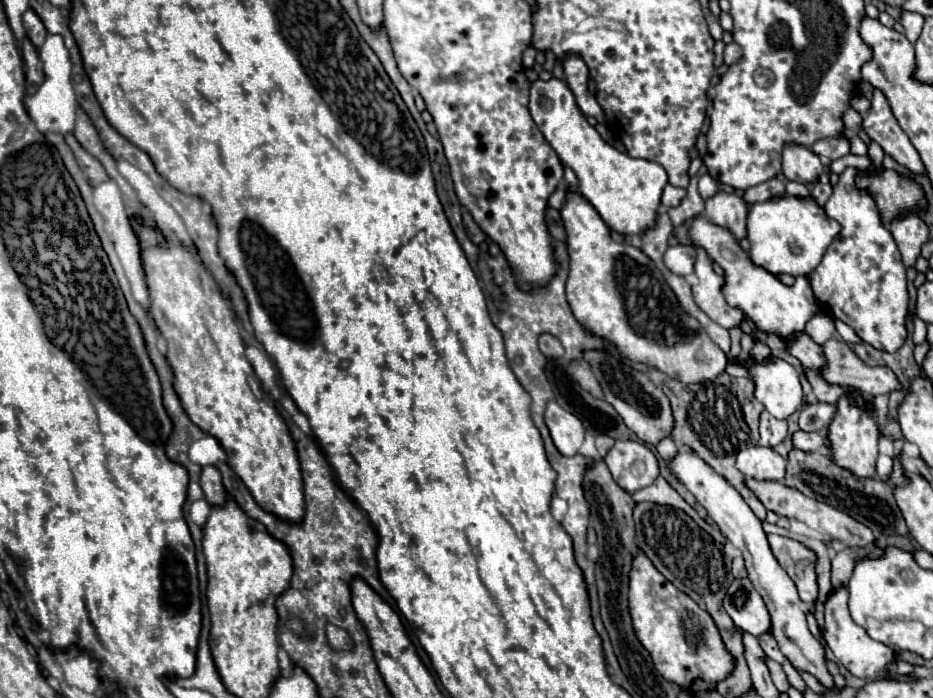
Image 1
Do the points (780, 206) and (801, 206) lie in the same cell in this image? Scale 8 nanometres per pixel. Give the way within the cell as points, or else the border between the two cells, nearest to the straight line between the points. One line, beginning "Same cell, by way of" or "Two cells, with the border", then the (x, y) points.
Same cell, by way of (790, 206)

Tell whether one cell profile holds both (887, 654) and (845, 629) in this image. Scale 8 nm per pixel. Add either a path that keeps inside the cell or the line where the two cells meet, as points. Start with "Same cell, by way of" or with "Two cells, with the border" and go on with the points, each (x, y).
Same cell, by way of (887, 653), (860, 646)

